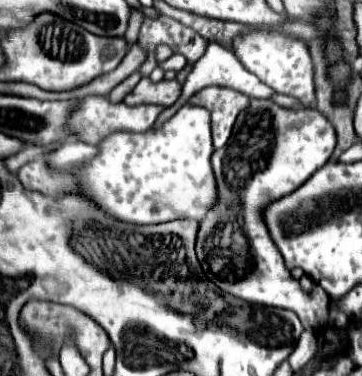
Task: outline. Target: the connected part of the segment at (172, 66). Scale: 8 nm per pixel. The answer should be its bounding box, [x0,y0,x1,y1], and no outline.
[159,54,187,72]

